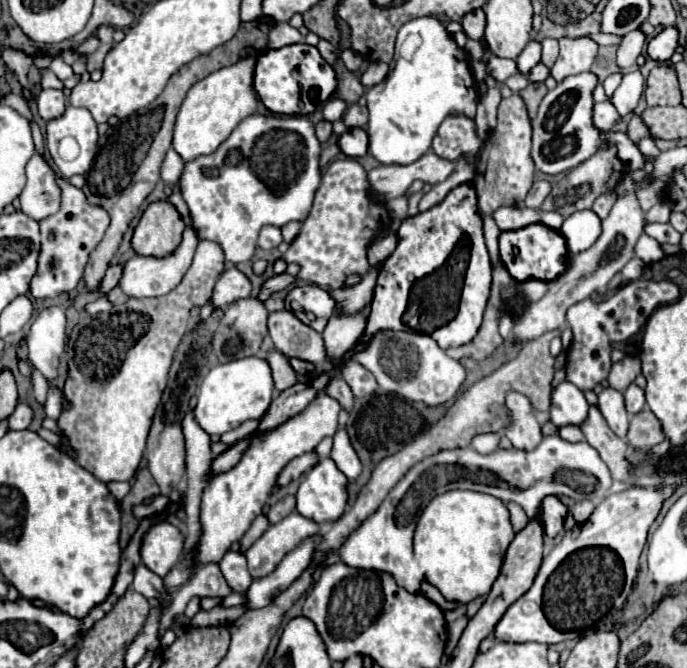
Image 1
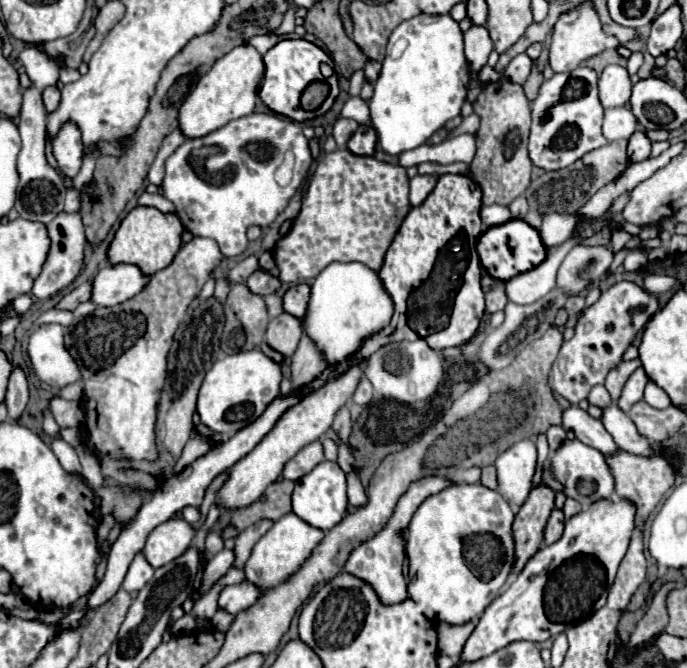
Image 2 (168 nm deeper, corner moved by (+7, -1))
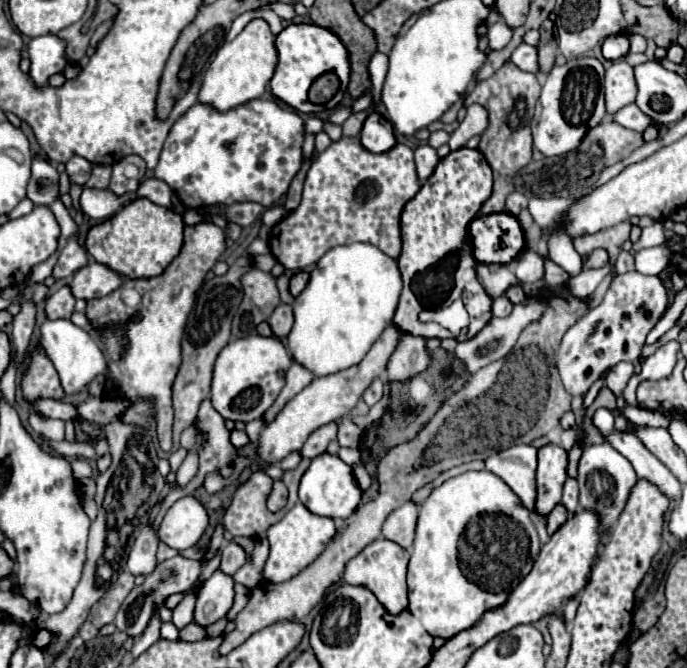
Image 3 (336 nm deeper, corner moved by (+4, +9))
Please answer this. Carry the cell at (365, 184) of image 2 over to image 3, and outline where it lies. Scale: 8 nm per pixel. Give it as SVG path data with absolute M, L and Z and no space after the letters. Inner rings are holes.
M343 136L313 158L305 176L301 204L271 228L271 252L287 270L303 270L315 264L327 250L351 242L367 242L387 256L399 258L399 216L419 188L409 146L397 144L383 154L373 154L363 148L357 136Z

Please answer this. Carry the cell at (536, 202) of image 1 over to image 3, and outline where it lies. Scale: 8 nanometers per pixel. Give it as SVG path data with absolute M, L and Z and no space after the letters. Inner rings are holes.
M511 192L511 194L507 196L505 208L507 208L507 212L509 212L509 214L519 216L519 212L521 212L523 208L527 208L527 198L525 198L523 194L519 194L519 192Z

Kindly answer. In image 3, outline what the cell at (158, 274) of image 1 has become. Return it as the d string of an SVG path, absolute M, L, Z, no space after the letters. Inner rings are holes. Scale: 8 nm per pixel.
M91 262L85 268L75 272L73 280L69 282L69 288L75 298L93 300L93 298L103 298L111 294L121 286L121 282L123 278L119 278L119 274L115 274L107 266L99 262Z

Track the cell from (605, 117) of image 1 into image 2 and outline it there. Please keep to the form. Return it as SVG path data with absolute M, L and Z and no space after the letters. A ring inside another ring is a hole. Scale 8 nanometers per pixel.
M608 108L604 110L602 130L608 140L630 138L636 132L636 118L626 108Z

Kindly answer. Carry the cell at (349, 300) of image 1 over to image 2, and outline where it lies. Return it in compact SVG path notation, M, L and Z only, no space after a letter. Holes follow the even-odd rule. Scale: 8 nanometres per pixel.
M330 264L324 268L312 282L312 294L306 318L302 320L302 328L320 348L324 348L324 356L328 356L328 364L332 360L344 360L368 332L376 332L376 328L384 328L392 318L392 300L384 288L380 288L380 278L364 264Z

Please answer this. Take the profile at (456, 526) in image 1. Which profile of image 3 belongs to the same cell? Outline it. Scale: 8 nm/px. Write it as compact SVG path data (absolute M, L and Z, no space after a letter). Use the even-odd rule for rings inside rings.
M489 470L455 476L435 488L419 508L415 544L407 570L409 612L431 636L447 640L477 624L487 610L501 608L511 594L513 584L517 586L531 572L533 562L539 556L539 548L537 526L531 520L529 510L499 476ZM505 570L513 572L513 576L505 576Z

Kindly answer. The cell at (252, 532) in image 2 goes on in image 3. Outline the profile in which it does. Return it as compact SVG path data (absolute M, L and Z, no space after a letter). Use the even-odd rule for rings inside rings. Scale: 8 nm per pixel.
M229 542L221 550L221 572L227 576L233 576L241 566L245 564L245 550L237 546L235 542Z

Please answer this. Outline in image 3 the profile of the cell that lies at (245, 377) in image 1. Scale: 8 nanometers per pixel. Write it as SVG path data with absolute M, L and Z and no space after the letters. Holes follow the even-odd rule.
M245 336L231 340L219 354L213 370L211 402L213 408L233 422L251 422L261 418L263 412L275 402L285 386L285 372L291 366L291 356L277 336Z

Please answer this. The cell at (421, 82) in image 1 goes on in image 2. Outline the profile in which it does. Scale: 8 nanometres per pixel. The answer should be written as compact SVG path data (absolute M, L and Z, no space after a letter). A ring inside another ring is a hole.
M418 14L396 26L386 46L380 76L374 82L374 94L368 100L378 146L390 156L418 148L432 136L432 132L460 116L470 82L468 70L462 32L458 22L448 14Z

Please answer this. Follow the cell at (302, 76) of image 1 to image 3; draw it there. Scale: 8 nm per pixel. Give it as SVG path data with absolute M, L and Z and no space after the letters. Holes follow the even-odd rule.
M291 24L283 28L277 36L277 50L279 50L279 64L275 68L275 76L271 80L271 92L281 102L289 104L297 112L319 112L317 104L311 104L307 98L309 86L315 78L319 78L325 72L337 72L337 74L349 74L349 54L343 42L337 34L333 34L327 28L321 28L317 24Z

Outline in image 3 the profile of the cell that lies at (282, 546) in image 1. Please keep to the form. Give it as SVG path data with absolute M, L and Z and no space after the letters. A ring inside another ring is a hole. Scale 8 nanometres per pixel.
M297 502L277 524L267 530L267 538L271 544L271 554L265 562L263 576L269 582L285 582L305 570L329 544L335 536L335 524L331 518L317 516L309 512L301 502Z

